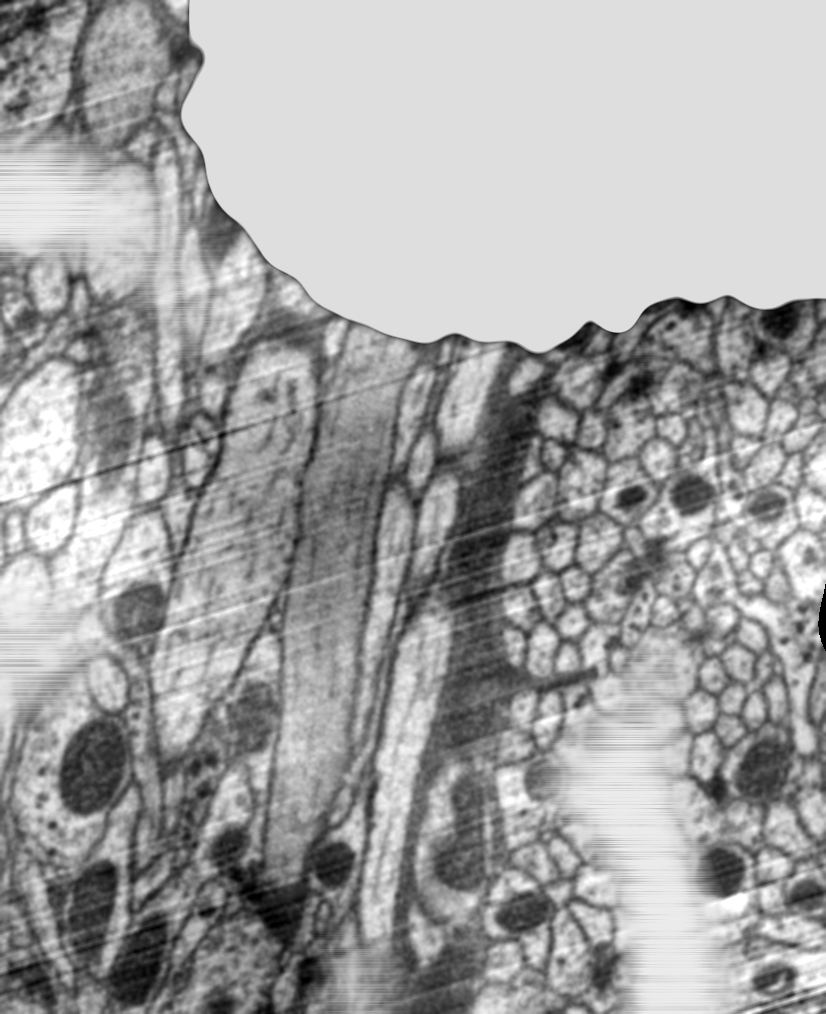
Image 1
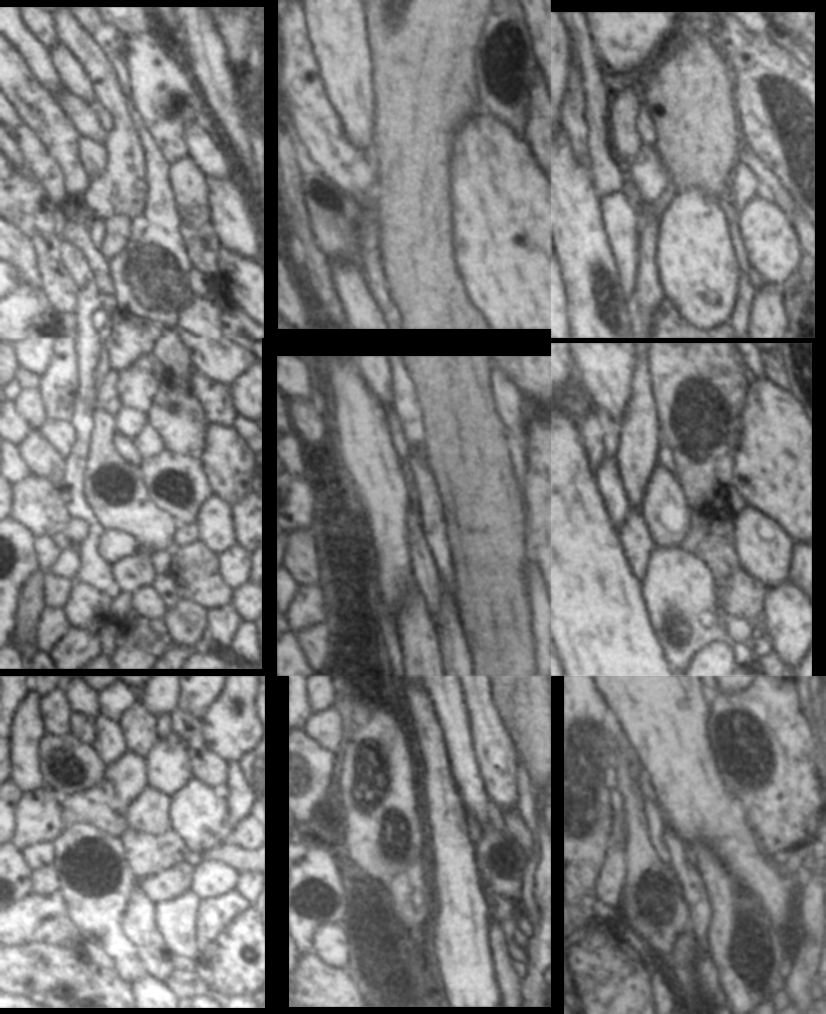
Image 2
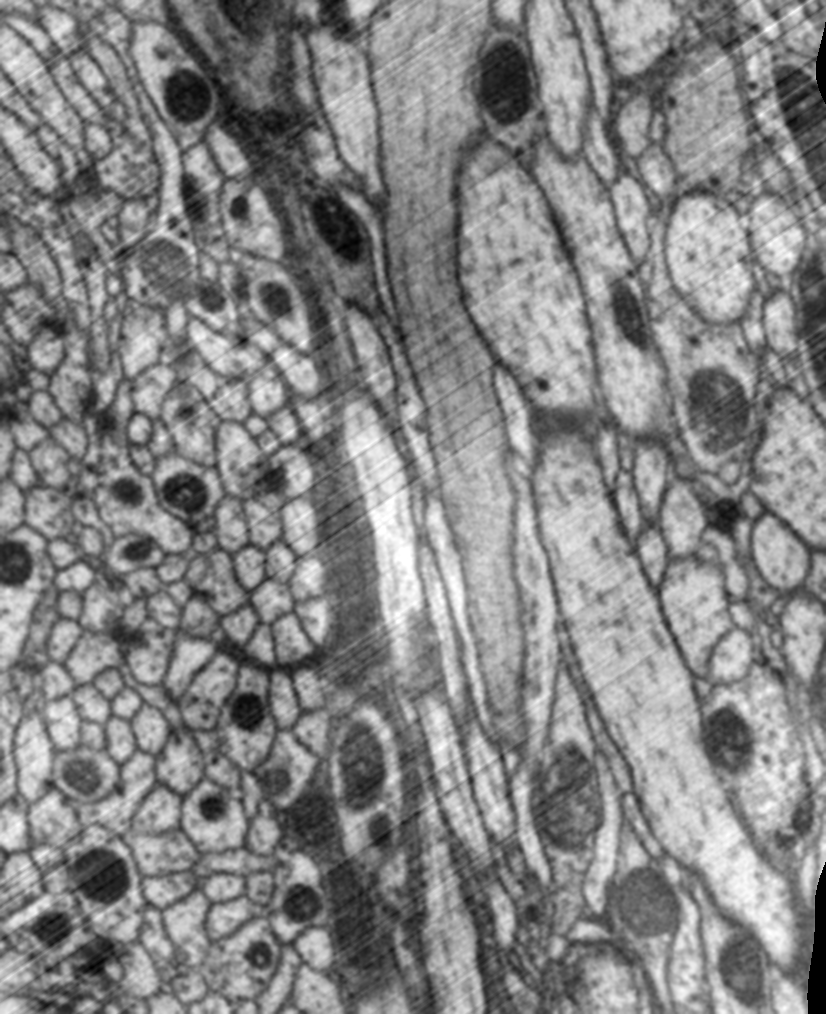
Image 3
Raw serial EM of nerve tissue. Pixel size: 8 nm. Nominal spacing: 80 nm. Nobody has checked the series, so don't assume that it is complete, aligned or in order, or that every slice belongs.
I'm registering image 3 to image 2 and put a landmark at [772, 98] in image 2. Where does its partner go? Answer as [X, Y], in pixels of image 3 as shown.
[784, 87]

